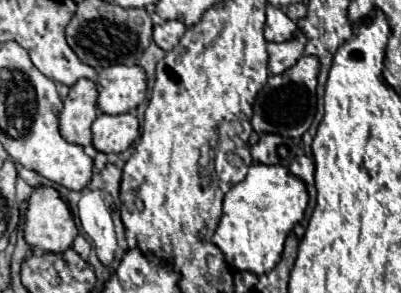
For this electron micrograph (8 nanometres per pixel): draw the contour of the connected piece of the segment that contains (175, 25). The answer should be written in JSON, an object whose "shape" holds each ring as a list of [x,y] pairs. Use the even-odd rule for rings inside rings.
{"shape":[[[171,20],[171,22],[165,22],[161,26],[155,26],[153,28],[153,40],[159,48],[163,48],[165,52],[169,52],[171,48],[175,48],[181,40],[181,36],[185,34],[187,26],[179,20]]]}

